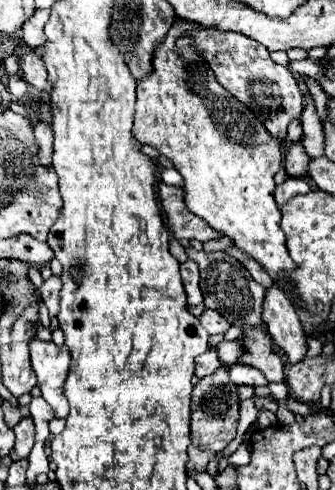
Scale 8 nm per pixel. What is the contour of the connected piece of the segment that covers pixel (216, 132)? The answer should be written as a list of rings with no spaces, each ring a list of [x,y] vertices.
[[[173,20],[165,40],[157,44],[153,52],[153,72],[143,76],[137,82],[137,104],[135,104],[135,138],[141,144],[149,144],[157,148],[163,156],[171,158],[177,172],[185,180],[185,204],[187,208],[209,222],[211,228],[223,230],[235,246],[257,262],[261,262],[267,272],[277,280],[277,272],[293,270],[295,264],[285,248],[285,234],[281,230],[281,212],[275,204],[273,176],[281,168],[283,152],[277,140],[267,134],[263,124],[253,116],[253,112],[239,100],[235,100],[217,80],[211,68],[199,52],[195,52],[193,44],[187,48],[177,48],[177,38],[183,32],[193,32],[195,28],[203,28],[201,24],[191,24],[189,20]]]

